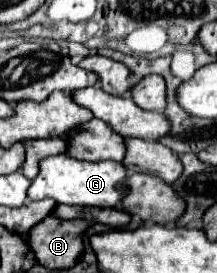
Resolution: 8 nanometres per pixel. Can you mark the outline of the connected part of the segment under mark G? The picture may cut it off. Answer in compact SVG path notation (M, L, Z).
M64 153L52 155L40 161L38 175L28 189L28 201L54 199L58 205L82 205L82 207L120 207L122 193L116 191L118 183L126 183L126 169L118 161L78 161Z

